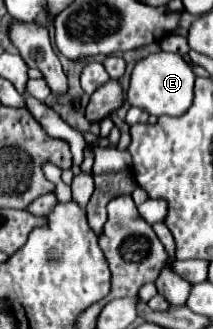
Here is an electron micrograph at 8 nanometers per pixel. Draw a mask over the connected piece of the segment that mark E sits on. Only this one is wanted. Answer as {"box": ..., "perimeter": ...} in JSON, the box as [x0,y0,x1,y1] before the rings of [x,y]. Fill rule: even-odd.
{"box":[127,52,195,116],"perimeter":[[[155,52],[135,64],[131,74],[131,84],[127,90],[127,102],[131,106],[145,108],[153,116],[163,116],[163,114],[181,116],[187,112],[187,108],[193,102],[193,84],[195,84],[195,74],[179,54]]]}

